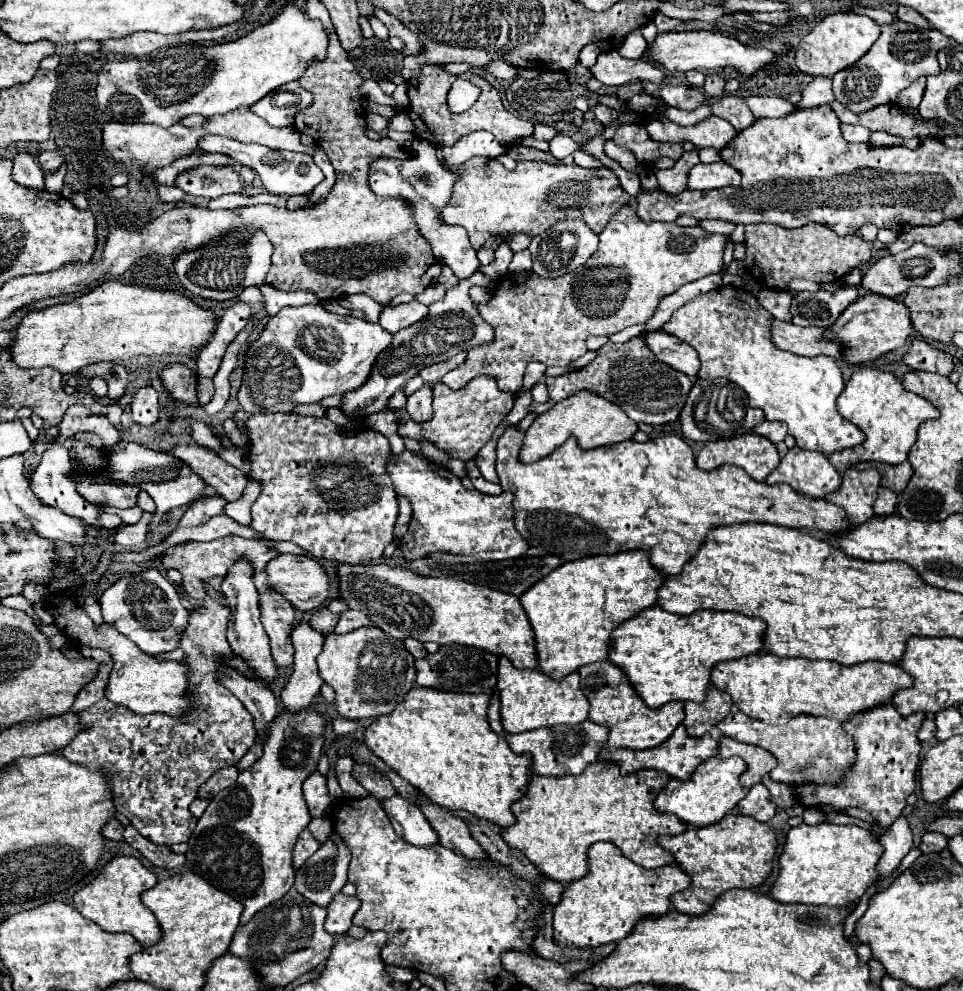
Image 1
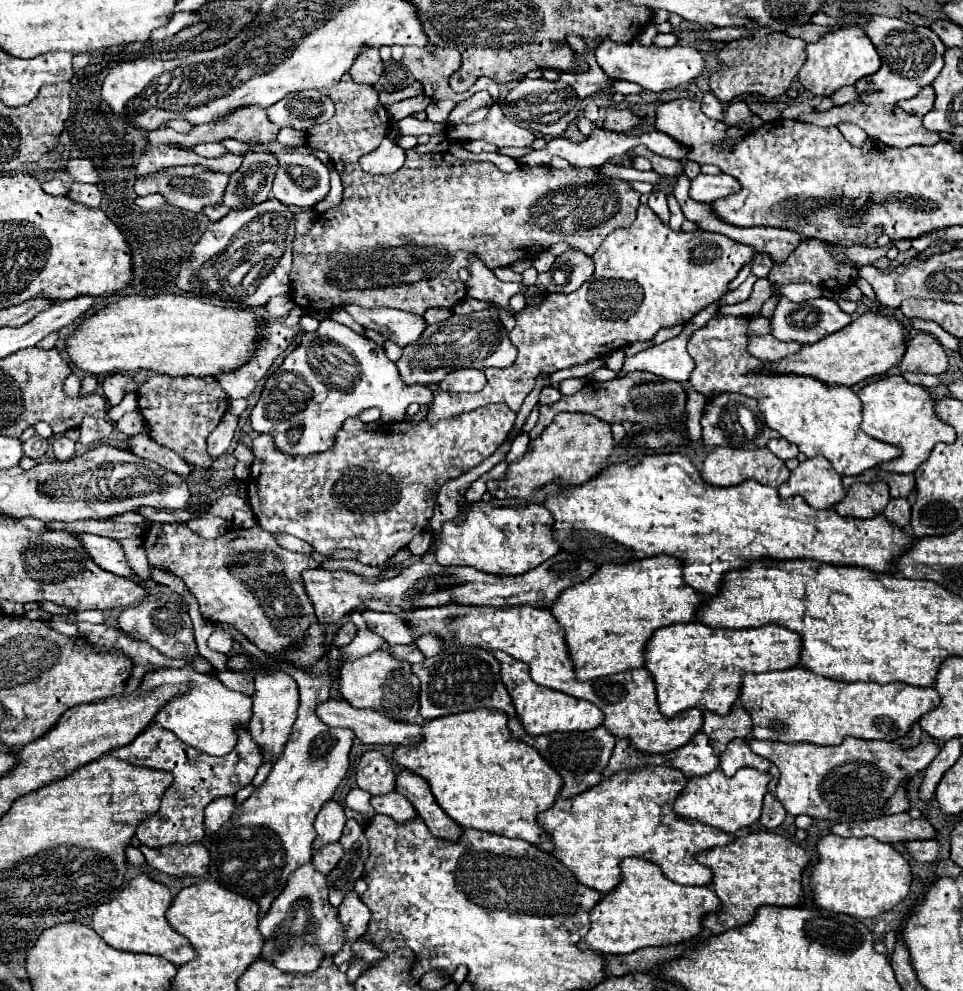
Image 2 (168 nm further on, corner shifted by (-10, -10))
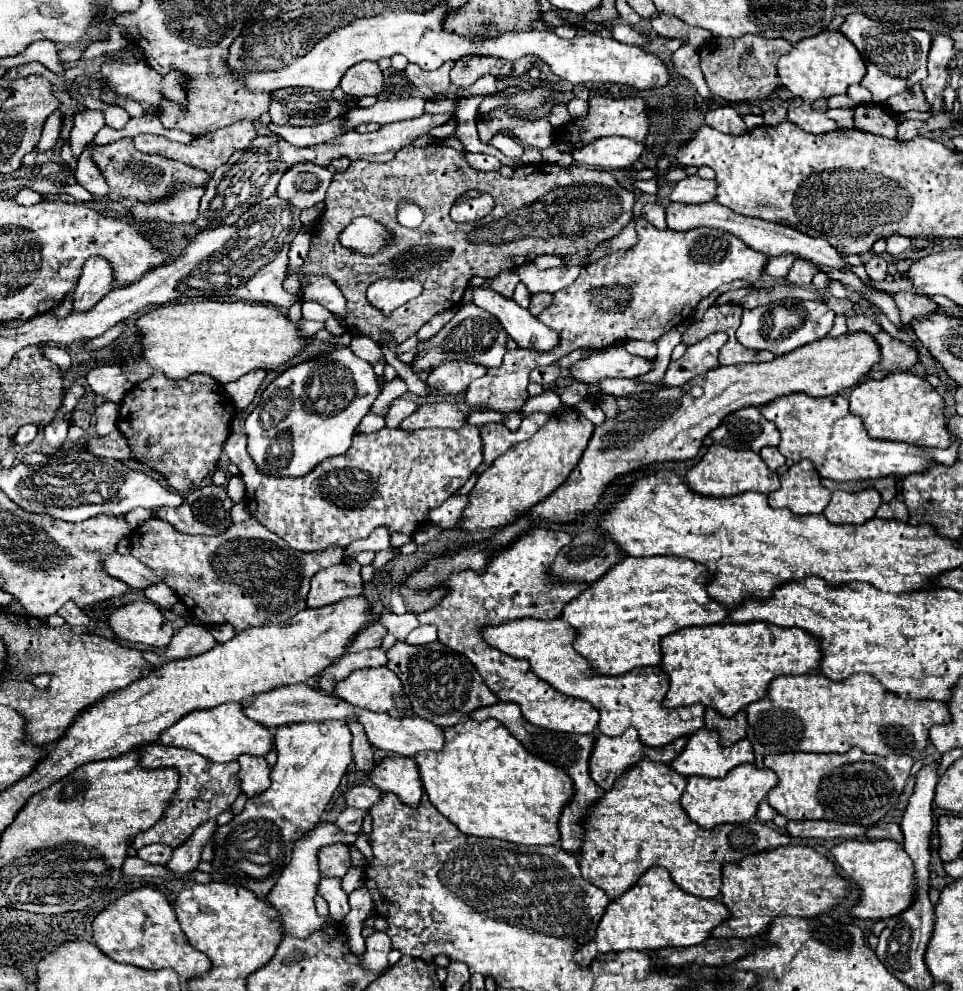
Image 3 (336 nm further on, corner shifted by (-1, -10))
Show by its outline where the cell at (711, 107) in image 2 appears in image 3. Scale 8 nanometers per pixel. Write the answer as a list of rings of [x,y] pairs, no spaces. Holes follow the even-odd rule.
[[[717,105],[707,111],[705,123],[727,135],[741,135],[747,131],[743,117],[731,105]]]

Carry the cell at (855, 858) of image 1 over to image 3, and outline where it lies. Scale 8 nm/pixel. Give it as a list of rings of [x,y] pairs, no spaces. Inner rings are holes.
[[[845,839],[831,849],[845,879],[853,881],[859,889],[859,901],[851,907],[855,919],[889,919],[903,913],[913,899],[913,861],[895,841],[871,839]]]

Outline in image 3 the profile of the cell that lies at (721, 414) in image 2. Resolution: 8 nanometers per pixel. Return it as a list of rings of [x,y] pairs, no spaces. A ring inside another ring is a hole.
[[[745,407],[729,413],[717,429],[713,429],[711,439],[733,449],[751,449],[759,453],[767,445],[779,443],[779,431],[769,423],[757,407]]]

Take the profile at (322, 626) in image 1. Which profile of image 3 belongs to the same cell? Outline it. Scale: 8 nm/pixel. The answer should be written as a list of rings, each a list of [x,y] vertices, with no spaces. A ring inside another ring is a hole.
[[[367,625],[365,629],[361,629],[349,643],[347,651],[349,653],[357,653],[357,651],[363,651],[363,649],[373,649],[373,647],[379,647],[381,645],[381,639],[385,637],[385,627],[383,625]]]

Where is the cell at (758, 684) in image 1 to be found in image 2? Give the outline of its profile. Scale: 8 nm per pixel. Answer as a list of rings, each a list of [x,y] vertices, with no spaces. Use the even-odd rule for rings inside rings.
[[[804,667],[790,671],[748,673],[742,681],[740,701],[752,715],[754,737],[762,741],[840,745],[844,737],[898,741],[908,737],[920,717],[940,705],[936,689],[922,689],[902,683],[842,683],[820,677]]]

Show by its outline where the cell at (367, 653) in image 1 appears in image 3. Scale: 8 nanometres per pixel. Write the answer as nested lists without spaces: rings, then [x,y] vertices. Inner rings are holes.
[[[387,667],[357,669],[349,677],[341,679],[333,693],[347,703],[365,707],[369,711],[389,713],[391,717],[413,715],[399,677]]]

